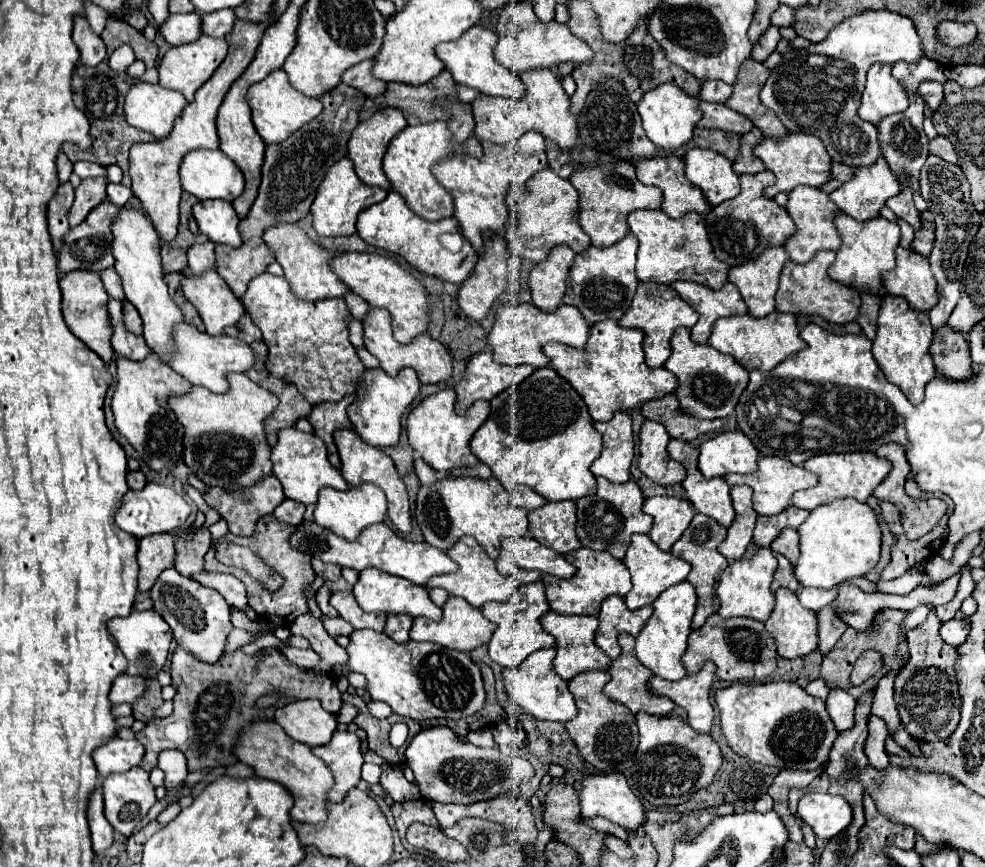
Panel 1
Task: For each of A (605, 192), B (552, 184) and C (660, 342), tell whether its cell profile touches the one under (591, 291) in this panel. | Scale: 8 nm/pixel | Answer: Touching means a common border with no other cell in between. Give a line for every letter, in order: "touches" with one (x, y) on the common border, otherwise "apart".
A: touches (611, 244)
B: touches (584, 251)
C: touches (631, 302)

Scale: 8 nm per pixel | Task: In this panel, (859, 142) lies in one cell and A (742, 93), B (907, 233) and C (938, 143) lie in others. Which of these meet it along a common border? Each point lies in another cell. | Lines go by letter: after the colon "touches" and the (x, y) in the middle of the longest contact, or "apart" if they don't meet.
A: touches (769, 107)
B: apart
C: apart

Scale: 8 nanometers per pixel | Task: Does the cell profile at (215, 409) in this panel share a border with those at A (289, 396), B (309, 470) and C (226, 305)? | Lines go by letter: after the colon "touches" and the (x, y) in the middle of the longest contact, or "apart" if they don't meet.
A: touches (272, 411)
B: touches (270, 461)
C: apart

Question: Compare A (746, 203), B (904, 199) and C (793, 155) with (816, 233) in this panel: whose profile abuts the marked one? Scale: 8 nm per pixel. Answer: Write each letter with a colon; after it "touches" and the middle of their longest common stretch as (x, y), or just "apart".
A: touches (793, 223)
B: apart
C: touches (805, 185)

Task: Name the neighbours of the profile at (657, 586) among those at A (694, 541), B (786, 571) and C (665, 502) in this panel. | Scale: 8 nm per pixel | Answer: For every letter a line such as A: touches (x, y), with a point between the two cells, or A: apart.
A: touches (684, 560)
B: apart
C: touches (657, 544)

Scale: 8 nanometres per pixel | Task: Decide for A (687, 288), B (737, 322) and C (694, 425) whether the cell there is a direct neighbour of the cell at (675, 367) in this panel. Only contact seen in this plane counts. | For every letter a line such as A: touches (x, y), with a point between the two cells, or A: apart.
A: touches (695, 341)
B: touches (729, 355)
C: touches (695, 415)

